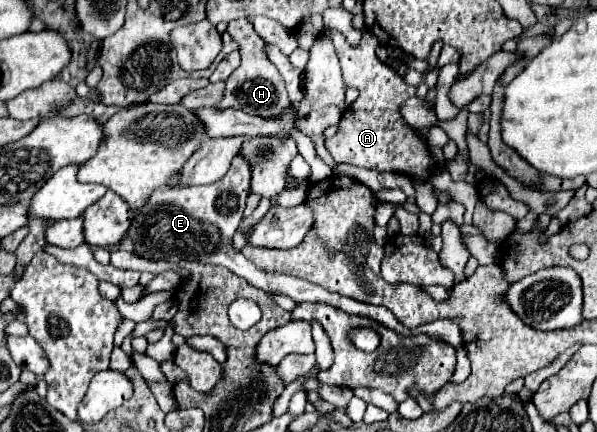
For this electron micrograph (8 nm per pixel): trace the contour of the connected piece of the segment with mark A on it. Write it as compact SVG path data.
M327 32L333 40L345 84L357 88L361 94L353 102L351 108L345 110L339 122L339 132L333 138L327 138L327 150L339 164L377 168L377 170L393 170L411 174L413 178L431 178L433 158L427 150L427 142L417 136L417 132L399 116L399 106L415 96L415 88L411 88L391 66L383 64L375 56L377 38L365 32L359 46L349 46L341 32Z

